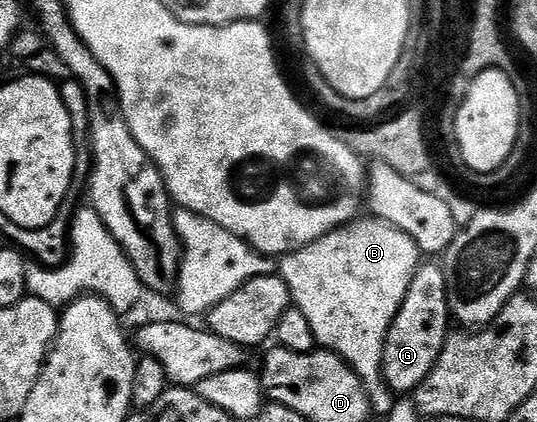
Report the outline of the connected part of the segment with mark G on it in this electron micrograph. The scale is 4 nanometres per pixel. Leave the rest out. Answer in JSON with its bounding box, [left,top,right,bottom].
[383,265,452,395]

